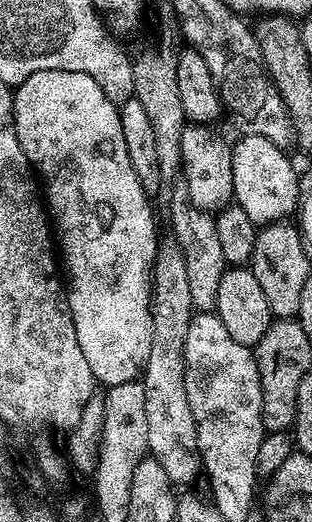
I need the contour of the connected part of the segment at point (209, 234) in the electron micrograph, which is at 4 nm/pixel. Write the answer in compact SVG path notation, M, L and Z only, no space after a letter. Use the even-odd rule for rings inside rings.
M175 183L170 189L170 224L174 227L173 237L184 250L192 302L197 311L209 312L216 309L216 290L220 290L220 278L228 267L224 253L220 251L220 241L216 238L216 222L211 213L194 205L186 183Z

